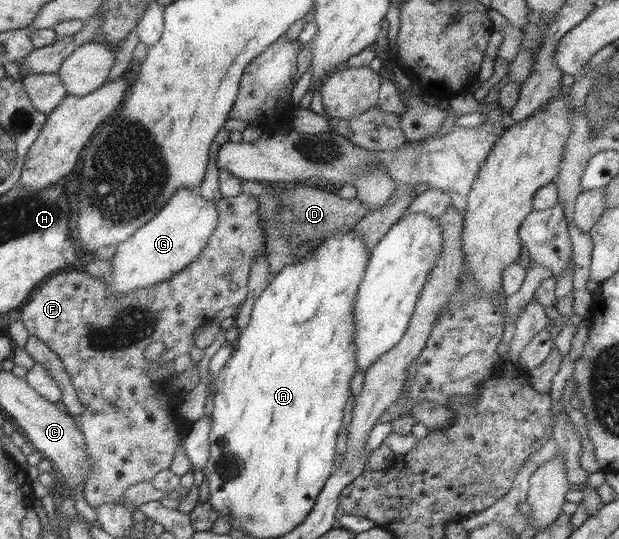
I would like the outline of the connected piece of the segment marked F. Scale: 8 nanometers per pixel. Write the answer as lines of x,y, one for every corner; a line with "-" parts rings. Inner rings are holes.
240,192
236,196
221,197
216,202
219,216
217,226
209,235
200,255
169,280
147,288
137,288
123,296
105,296
105,276
93,278
84,271
59,271
45,280
40,290
33,292
20,310
19,320
27,329
28,336
39,338
60,358
83,408
81,415
74,420
83,434
83,450
87,452
90,463
84,474
82,492
84,500
93,509
101,504
120,504
134,513
137,509
120,502
124,490
139,482
150,482
157,472
169,469
175,447
183,446
189,422
177,412
183,393
171,388
173,374
165,376
161,369
171,359
189,352
195,346
193,332
198,326
208,323
215,312
225,306
239,306
245,300
249,292
247,282
251,264
256,256
266,250
255,196
-
157,340
165,344
165,349
157,364
153,364
145,359
143,352
151,342

